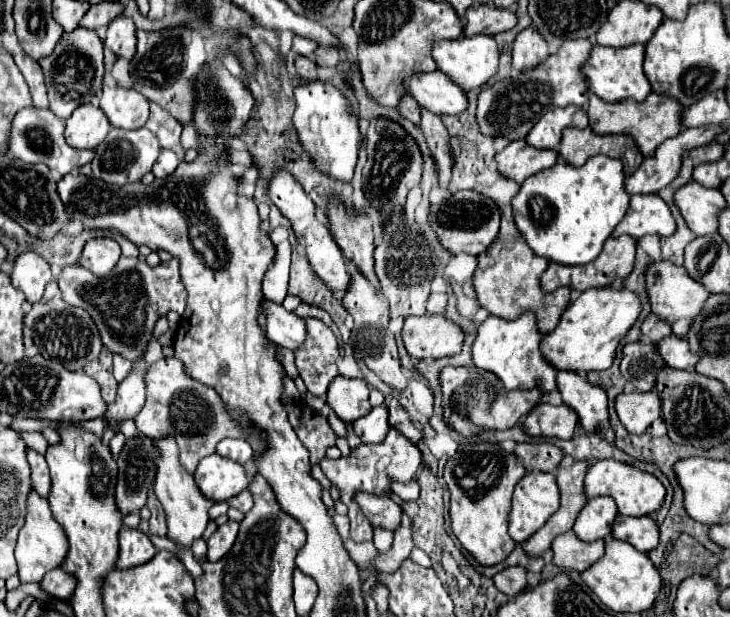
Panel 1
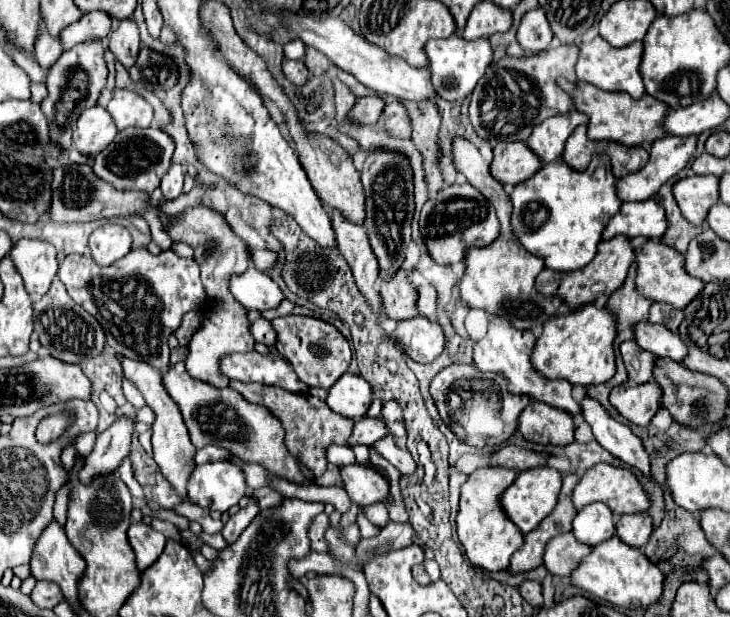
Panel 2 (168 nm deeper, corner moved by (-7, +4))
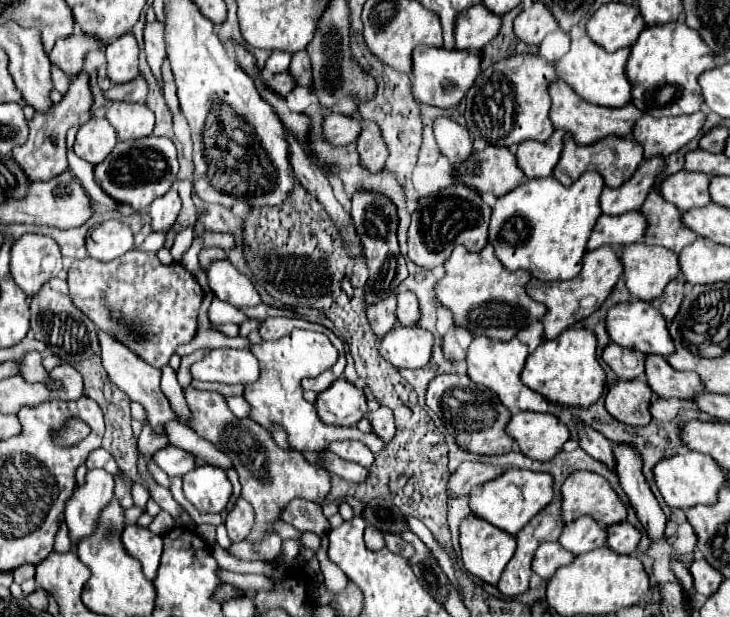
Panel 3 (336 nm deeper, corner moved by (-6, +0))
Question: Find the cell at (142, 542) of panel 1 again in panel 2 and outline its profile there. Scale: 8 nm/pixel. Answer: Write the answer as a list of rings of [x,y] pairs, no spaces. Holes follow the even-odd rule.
[[[131,523],[127,537],[135,551],[139,571],[145,571],[149,565],[153,565],[157,557],[163,553],[167,543],[167,539],[161,533],[157,533],[153,527],[145,523]]]

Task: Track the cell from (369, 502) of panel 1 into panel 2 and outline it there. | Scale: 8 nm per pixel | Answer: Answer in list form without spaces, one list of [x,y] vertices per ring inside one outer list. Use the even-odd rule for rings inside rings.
[[[353,463],[353,465],[343,465],[339,469],[343,487],[353,503],[359,507],[369,507],[375,503],[385,503],[389,501],[389,481],[379,475],[377,471]]]

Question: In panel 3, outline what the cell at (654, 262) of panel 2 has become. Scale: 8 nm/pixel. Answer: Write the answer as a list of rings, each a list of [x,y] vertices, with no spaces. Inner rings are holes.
[[[624,245],[620,263],[624,265],[624,281],[628,291],[640,301],[660,297],[670,277],[680,273],[678,257],[670,249],[662,249],[658,245]]]

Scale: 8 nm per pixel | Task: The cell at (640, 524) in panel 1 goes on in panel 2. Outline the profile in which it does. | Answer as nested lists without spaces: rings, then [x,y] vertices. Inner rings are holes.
[[[647,513],[635,515],[619,515],[615,521],[617,535],[633,547],[643,547],[653,533],[653,519]]]

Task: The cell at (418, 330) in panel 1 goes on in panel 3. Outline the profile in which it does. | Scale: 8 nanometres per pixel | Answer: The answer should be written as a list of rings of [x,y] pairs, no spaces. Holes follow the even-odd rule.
[[[396,327],[390,329],[378,345],[380,355],[396,365],[406,369],[416,369],[426,365],[432,353],[432,333],[420,329],[420,327]]]

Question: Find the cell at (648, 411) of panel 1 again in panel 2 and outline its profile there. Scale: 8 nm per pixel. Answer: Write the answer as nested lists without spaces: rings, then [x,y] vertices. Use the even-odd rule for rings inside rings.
[[[655,381],[643,385],[623,383],[611,391],[609,401],[625,419],[635,425],[647,427],[661,407],[661,395],[663,391]]]

